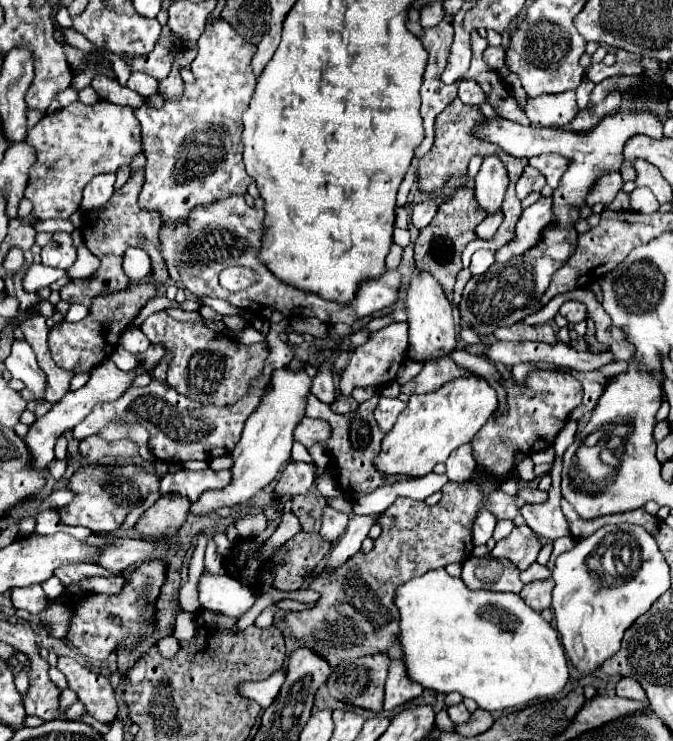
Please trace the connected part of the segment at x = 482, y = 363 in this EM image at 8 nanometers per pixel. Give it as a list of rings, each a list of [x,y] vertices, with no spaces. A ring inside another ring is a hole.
[[[464,349],[452,351],[449,353],[449,357],[461,367],[483,376],[489,382],[490,386],[495,389],[499,404],[493,416],[501,416],[501,414],[507,412],[505,410],[507,408],[507,393],[499,382],[501,374],[496,370],[492,362],[483,357],[472,355]]]

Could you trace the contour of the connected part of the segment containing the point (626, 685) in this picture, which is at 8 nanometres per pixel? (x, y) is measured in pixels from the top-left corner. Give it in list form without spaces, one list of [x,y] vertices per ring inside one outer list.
[[[621,678],[617,682],[617,696],[621,698],[629,698],[629,700],[641,700],[647,702],[647,694],[645,690],[639,686],[639,682],[635,682],[633,678]]]

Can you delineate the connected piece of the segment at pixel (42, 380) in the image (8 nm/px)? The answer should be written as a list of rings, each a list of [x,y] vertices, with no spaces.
[[[15,340],[11,354],[5,358],[5,366],[11,372],[11,378],[21,380],[25,384],[25,388],[35,396],[35,402],[45,400],[47,376],[37,366],[37,358],[35,358],[35,354],[27,342]]]

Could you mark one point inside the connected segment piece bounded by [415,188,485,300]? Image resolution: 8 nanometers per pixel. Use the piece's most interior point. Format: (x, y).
(438, 249)

